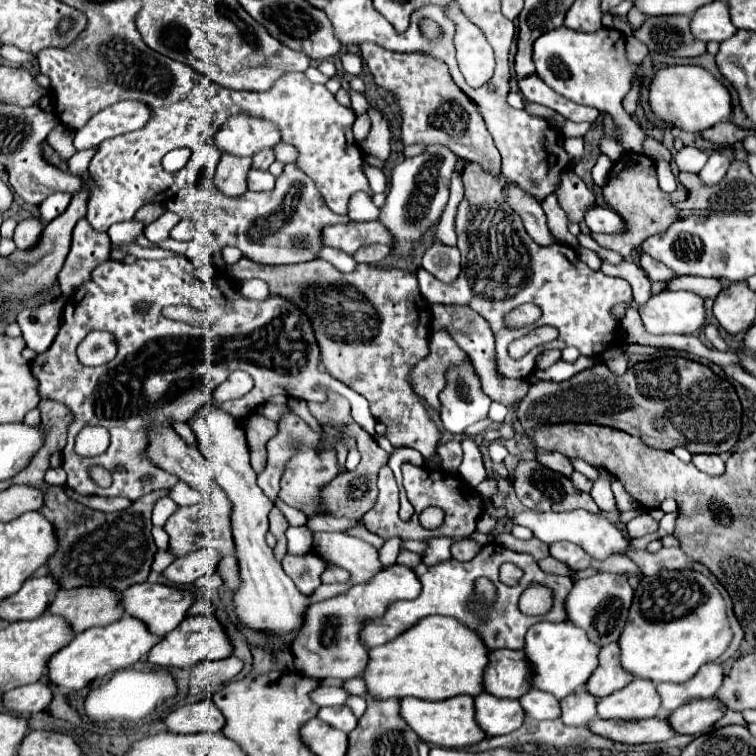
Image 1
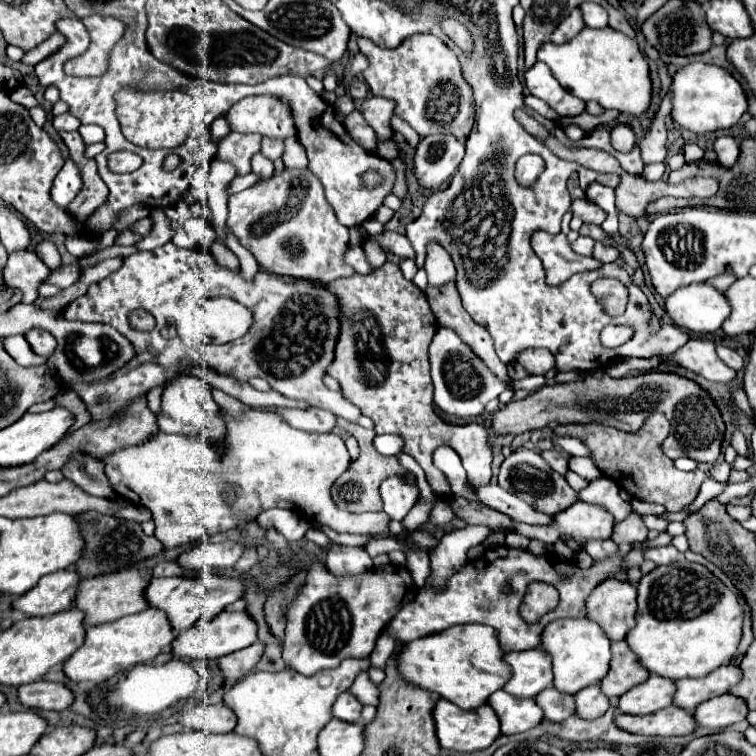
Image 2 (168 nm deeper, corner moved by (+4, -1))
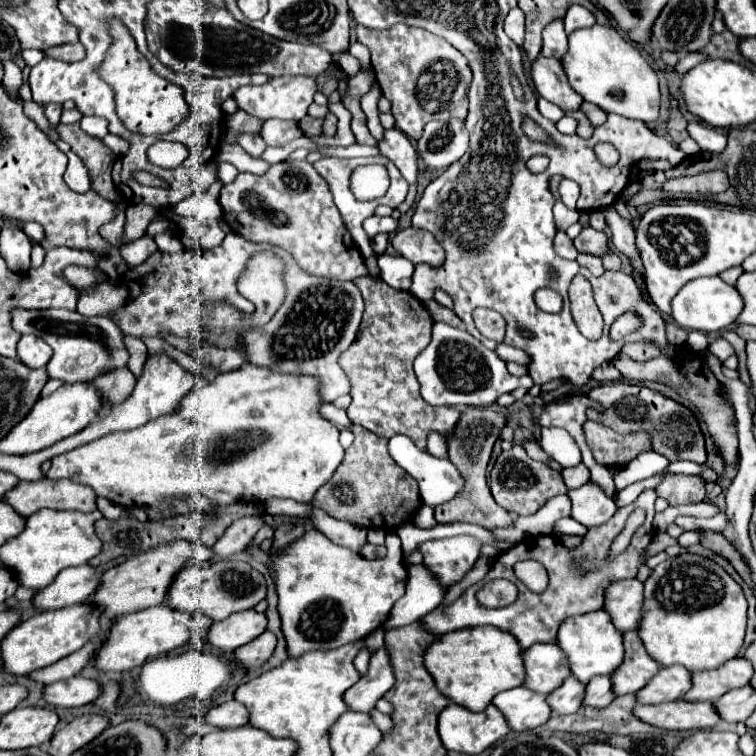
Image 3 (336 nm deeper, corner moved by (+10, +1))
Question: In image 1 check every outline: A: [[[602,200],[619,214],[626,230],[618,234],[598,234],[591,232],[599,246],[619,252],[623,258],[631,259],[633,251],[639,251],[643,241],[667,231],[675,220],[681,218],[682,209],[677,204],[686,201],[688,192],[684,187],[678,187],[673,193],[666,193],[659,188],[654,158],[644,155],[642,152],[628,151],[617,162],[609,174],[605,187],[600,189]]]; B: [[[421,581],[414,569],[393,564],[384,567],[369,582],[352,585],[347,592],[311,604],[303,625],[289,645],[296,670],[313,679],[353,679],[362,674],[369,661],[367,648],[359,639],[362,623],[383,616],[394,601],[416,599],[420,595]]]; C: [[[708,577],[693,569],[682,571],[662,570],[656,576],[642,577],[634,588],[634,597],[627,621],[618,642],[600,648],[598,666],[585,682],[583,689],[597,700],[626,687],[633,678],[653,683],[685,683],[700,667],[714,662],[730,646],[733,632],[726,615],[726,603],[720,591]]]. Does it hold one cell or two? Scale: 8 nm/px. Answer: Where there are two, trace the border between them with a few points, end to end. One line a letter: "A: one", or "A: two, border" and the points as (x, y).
A: one
B: one
C: two, border (618, 642), (621, 667), (634, 677)

